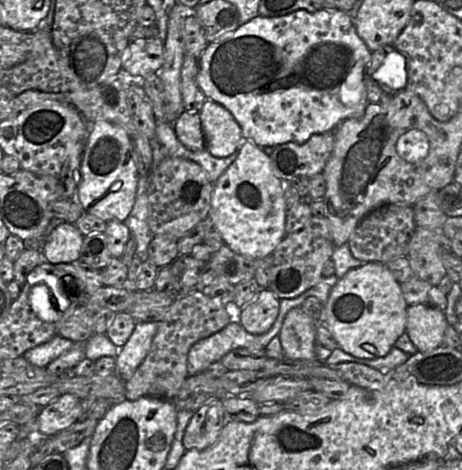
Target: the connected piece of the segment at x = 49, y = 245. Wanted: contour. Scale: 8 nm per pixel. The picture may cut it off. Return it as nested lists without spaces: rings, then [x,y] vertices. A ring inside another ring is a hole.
[[[60,222],[42,239],[40,250],[51,264],[71,263],[80,256],[83,234],[71,223]]]

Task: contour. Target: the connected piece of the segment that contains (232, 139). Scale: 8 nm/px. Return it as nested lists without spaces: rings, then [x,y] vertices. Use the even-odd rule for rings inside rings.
[[[206,99],[199,115],[206,149],[211,155],[224,158],[239,151],[241,127],[225,107]]]

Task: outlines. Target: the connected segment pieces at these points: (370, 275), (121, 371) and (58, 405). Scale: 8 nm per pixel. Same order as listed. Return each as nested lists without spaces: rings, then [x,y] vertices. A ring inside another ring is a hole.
[[[368,262],[349,270],[338,280],[323,308],[322,321],[334,334],[339,348],[361,359],[378,359],[386,356],[394,347],[397,339],[407,332],[406,303],[399,283],[385,264]]]
[[[137,322],[133,333],[116,356],[116,372],[128,381],[150,351],[158,331],[158,322]]]
[[[61,394],[45,406],[37,417],[37,435],[50,437],[80,420],[82,401],[72,394]]]

